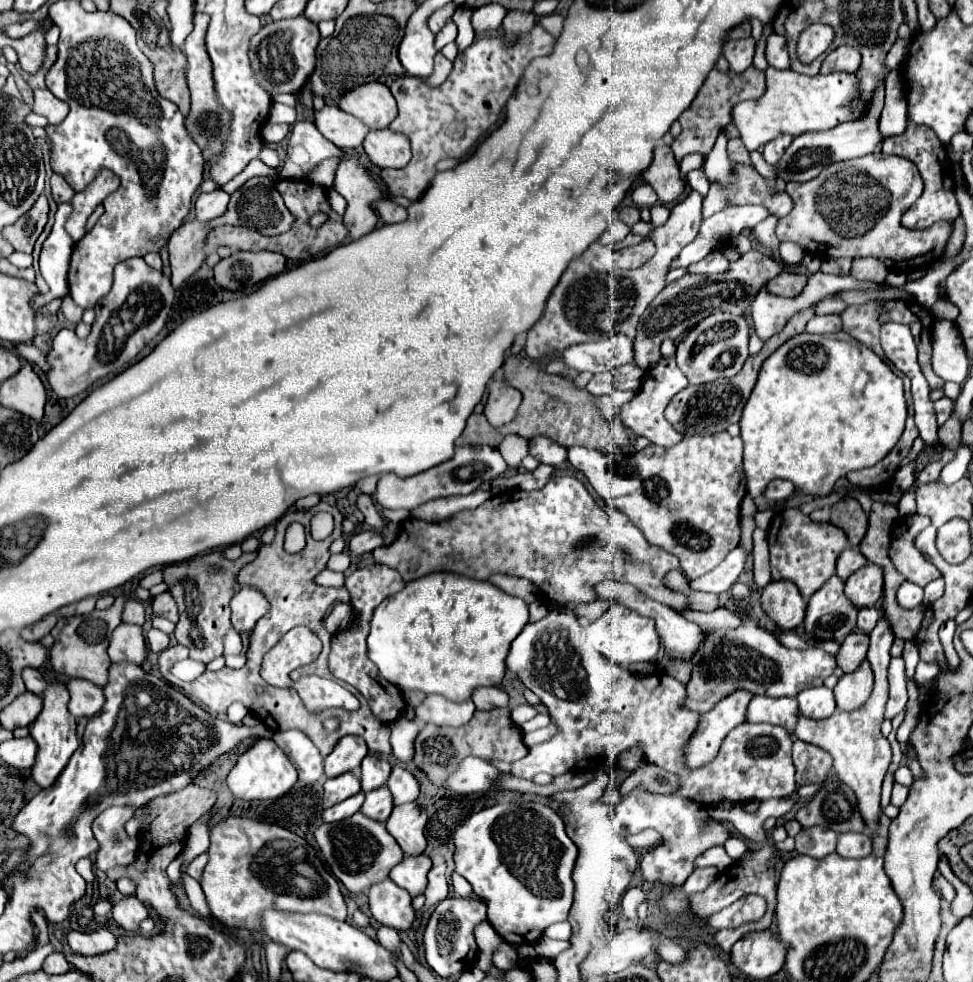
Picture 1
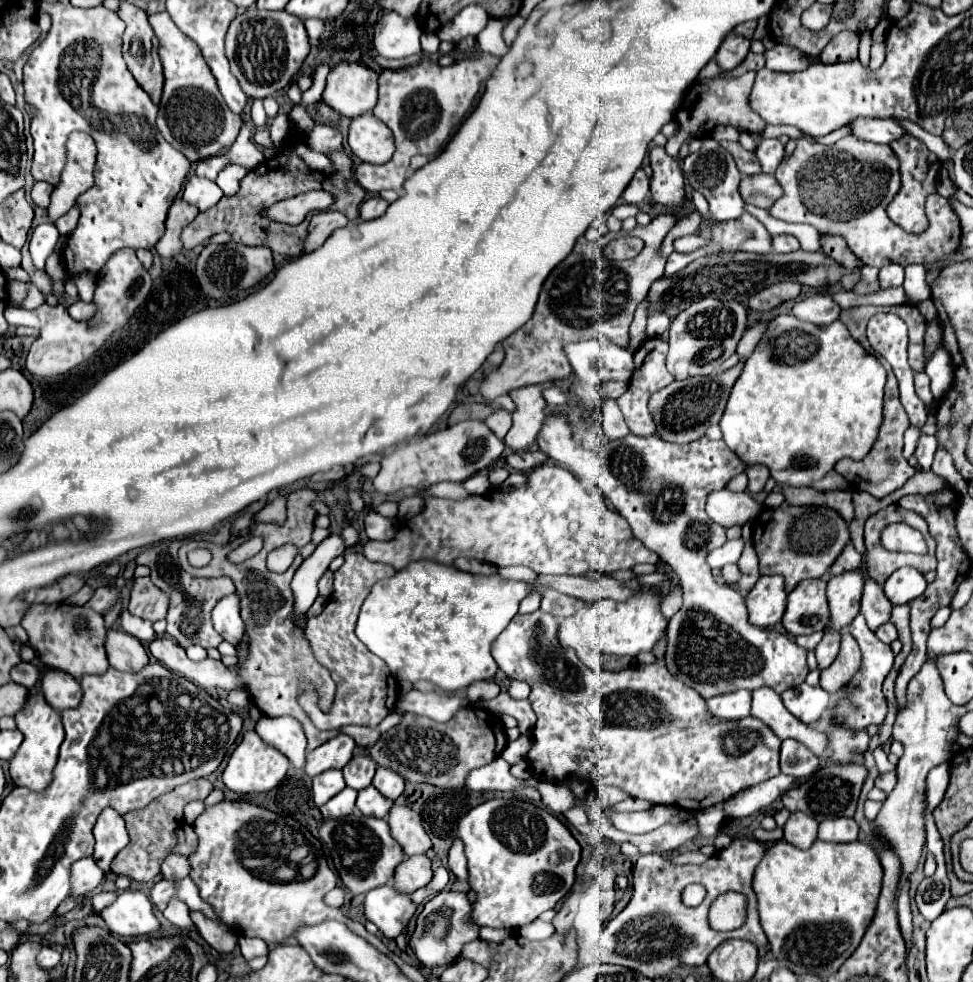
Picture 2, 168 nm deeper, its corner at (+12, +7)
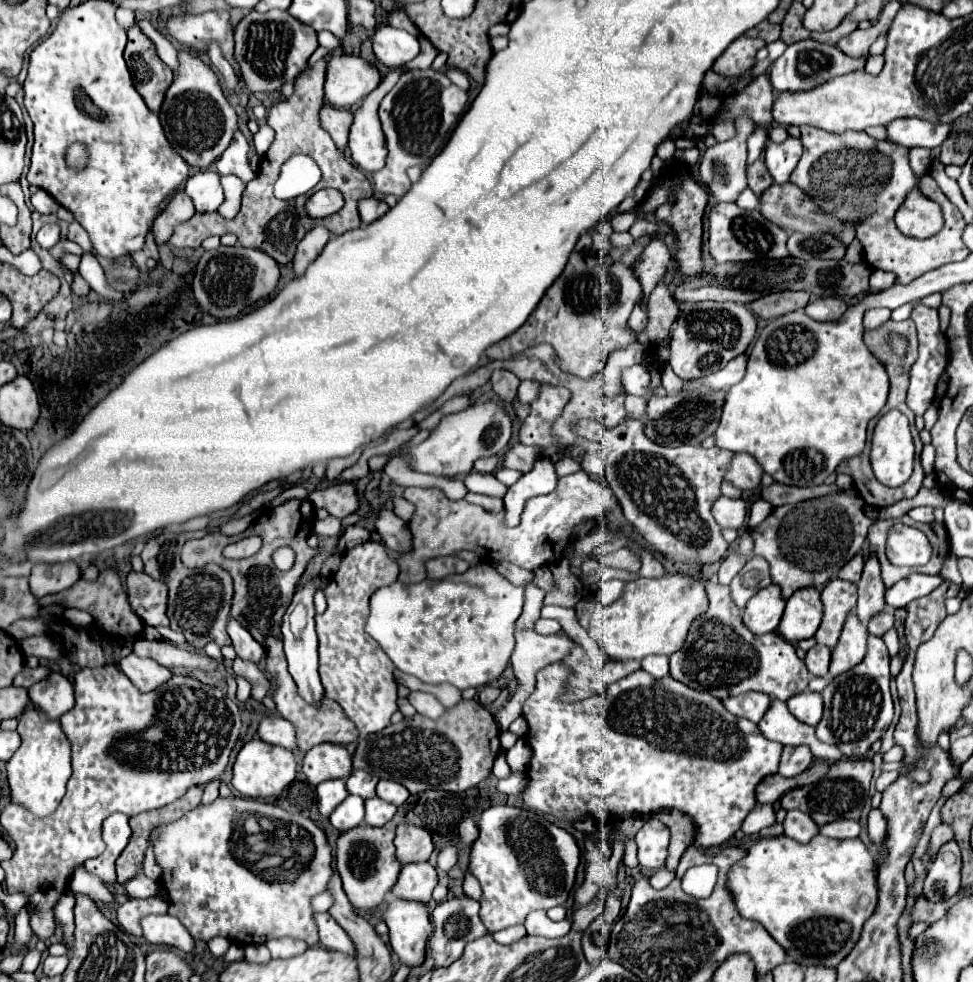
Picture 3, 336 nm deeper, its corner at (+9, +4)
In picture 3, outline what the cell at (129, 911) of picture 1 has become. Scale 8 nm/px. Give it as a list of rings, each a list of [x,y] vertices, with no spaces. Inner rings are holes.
[[[170,914],[144,916],[140,920],[140,926],[142,926],[144,940],[148,940],[152,944],[174,946],[182,952],[192,952],[192,948],[194,948],[194,940],[192,940],[190,932]]]

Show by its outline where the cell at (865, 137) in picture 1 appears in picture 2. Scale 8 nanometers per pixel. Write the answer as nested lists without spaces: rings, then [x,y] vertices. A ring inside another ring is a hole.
[[[855,119],[851,127],[855,137],[883,145],[889,145],[907,135],[897,119]]]

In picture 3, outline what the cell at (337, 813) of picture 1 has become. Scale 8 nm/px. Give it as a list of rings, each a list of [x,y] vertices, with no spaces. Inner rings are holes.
[[[348,796],[332,814],[330,814],[330,822],[336,830],[344,832],[350,830],[358,824],[364,822],[364,800],[356,798],[356,796]]]

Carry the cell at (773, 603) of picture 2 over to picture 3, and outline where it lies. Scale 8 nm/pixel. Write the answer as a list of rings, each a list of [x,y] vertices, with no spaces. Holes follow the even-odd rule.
[[[776,584],[760,590],[744,608],[744,626],[754,634],[774,632],[784,612],[784,598]]]

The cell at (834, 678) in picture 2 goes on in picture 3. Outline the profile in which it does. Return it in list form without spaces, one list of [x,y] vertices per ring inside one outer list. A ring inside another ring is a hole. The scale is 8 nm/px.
[[[848,614],[842,636],[832,650],[832,662],[830,662],[830,676],[836,678],[836,674],[844,674],[852,670],[852,666],[858,666],[866,654],[866,626],[860,624],[856,614]]]

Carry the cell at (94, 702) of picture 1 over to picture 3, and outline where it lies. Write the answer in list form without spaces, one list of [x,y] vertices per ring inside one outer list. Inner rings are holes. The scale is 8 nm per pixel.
[[[58,672],[40,680],[28,690],[28,694],[34,708],[38,712],[44,712],[50,720],[58,720],[74,706],[74,686],[66,676]]]

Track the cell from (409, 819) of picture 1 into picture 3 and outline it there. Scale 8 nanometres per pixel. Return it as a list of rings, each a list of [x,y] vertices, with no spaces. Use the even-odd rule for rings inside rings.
[[[398,824],[394,846],[396,846],[396,858],[402,864],[424,862],[430,858],[434,850],[430,834],[414,824]]]

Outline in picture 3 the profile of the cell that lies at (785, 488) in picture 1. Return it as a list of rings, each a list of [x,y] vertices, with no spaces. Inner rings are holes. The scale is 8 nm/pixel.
[[[734,454],[730,468],[726,472],[726,480],[742,490],[754,490],[762,480],[762,466],[748,454]]]

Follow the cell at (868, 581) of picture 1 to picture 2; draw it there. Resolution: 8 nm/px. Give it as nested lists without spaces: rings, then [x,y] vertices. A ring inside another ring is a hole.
[[[859,569],[829,579],[827,601],[831,617],[825,631],[841,631],[855,619],[855,615],[859,613],[861,591],[863,591],[863,573]]]

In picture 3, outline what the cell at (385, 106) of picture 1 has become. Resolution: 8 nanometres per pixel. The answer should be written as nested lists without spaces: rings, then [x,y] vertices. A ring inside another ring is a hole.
[[[340,54],[328,60],[324,94],[328,104],[342,110],[358,106],[380,84],[380,72],[356,54]]]

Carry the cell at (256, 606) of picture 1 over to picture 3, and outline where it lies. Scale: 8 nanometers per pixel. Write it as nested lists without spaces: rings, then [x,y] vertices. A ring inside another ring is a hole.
[[[230,616],[226,630],[228,630],[228,636],[232,638],[232,646],[234,646],[238,658],[260,662],[260,658],[264,654],[264,648],[260,646],[260,642],[256,642],[252,638],[252,634],[244,626],[240,626],[240,622],[236,622],[236,618]]]

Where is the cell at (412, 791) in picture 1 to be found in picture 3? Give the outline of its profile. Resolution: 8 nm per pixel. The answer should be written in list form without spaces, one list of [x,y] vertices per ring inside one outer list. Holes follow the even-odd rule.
[[[380,780],[378,786],[376,786],[376,794],[382,800],[386,800],[386,802],[390,802],[394,806],[404,804],[408,800],[408,796],[410,796],[404,786],[400,786],[398,782],[392,782],[392,780]]]

